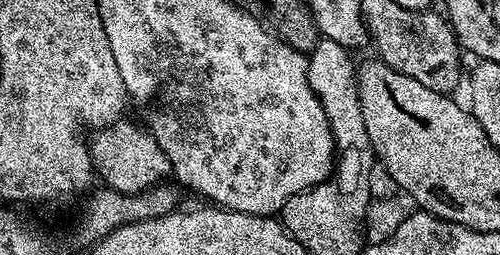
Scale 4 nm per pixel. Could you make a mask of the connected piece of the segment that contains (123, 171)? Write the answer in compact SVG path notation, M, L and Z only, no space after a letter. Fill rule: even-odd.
M125 119L100 129L90 138L91 163L96 174L103 176L102 184L118 193L140 193L166 182L172 176L171 164L161 151L157 139L146 128L138 129Z

